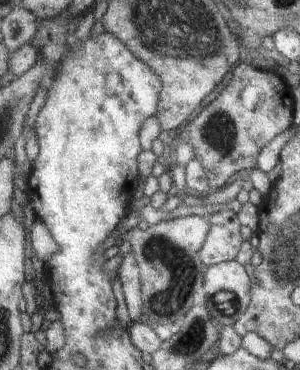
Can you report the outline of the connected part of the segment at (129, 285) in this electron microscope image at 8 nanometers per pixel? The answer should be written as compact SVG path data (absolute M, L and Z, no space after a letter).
M127 254L120 264L117 276L122 281L124 300L132 323L142 316L144 300L142 299L142 282L140 282L140 268L134 258L134 254Z

